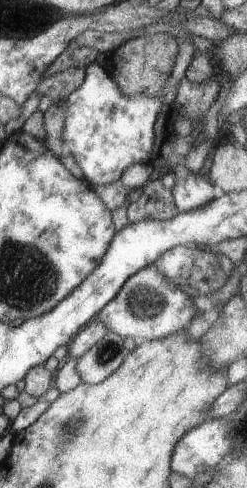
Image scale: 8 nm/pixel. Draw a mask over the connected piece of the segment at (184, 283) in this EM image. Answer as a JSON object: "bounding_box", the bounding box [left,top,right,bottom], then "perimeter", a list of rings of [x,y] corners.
{"bounding_box":[150,245,228,300],"perimeter":[[[186,245],[172,248],[150,266],[156,266],[168,282],[172,282],[192,300],[200,295],[215,294],[216,290],[220,290],[228,282],[228,276],[220,265],[220,256],[202,248],[188,248]]]}

